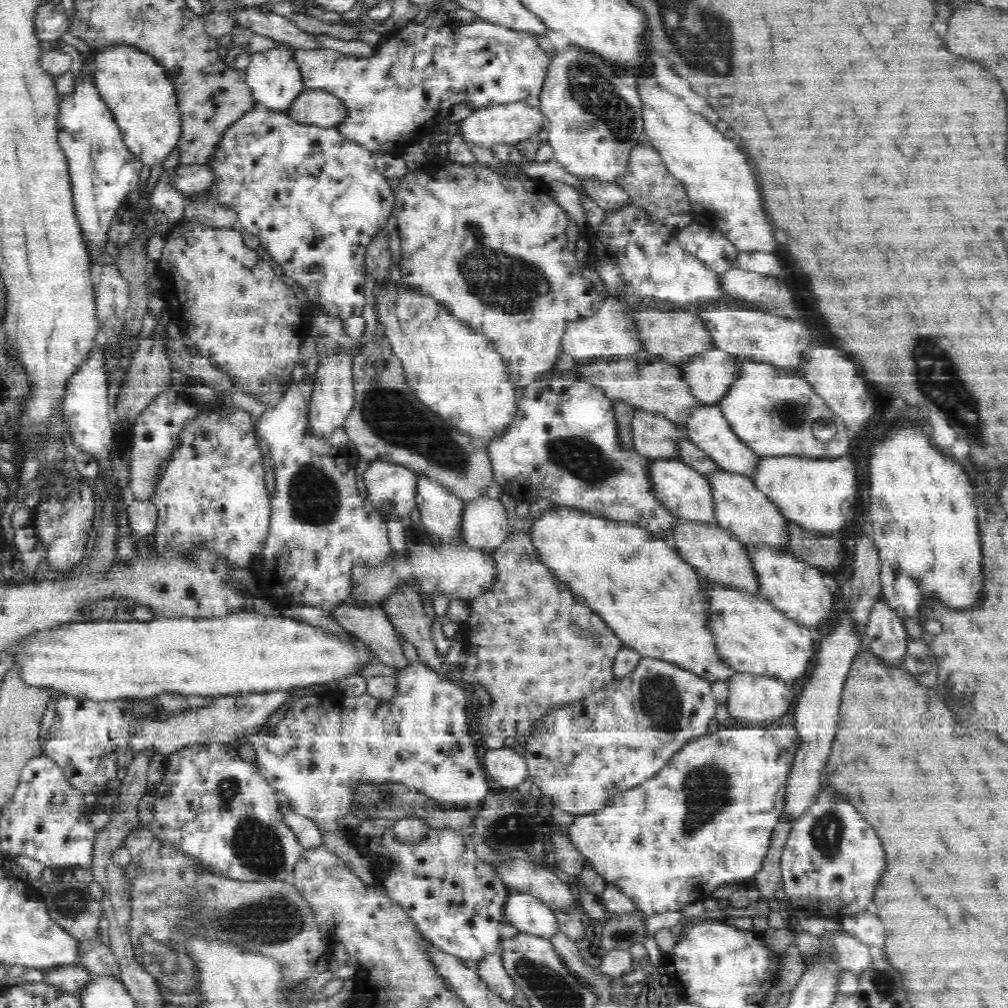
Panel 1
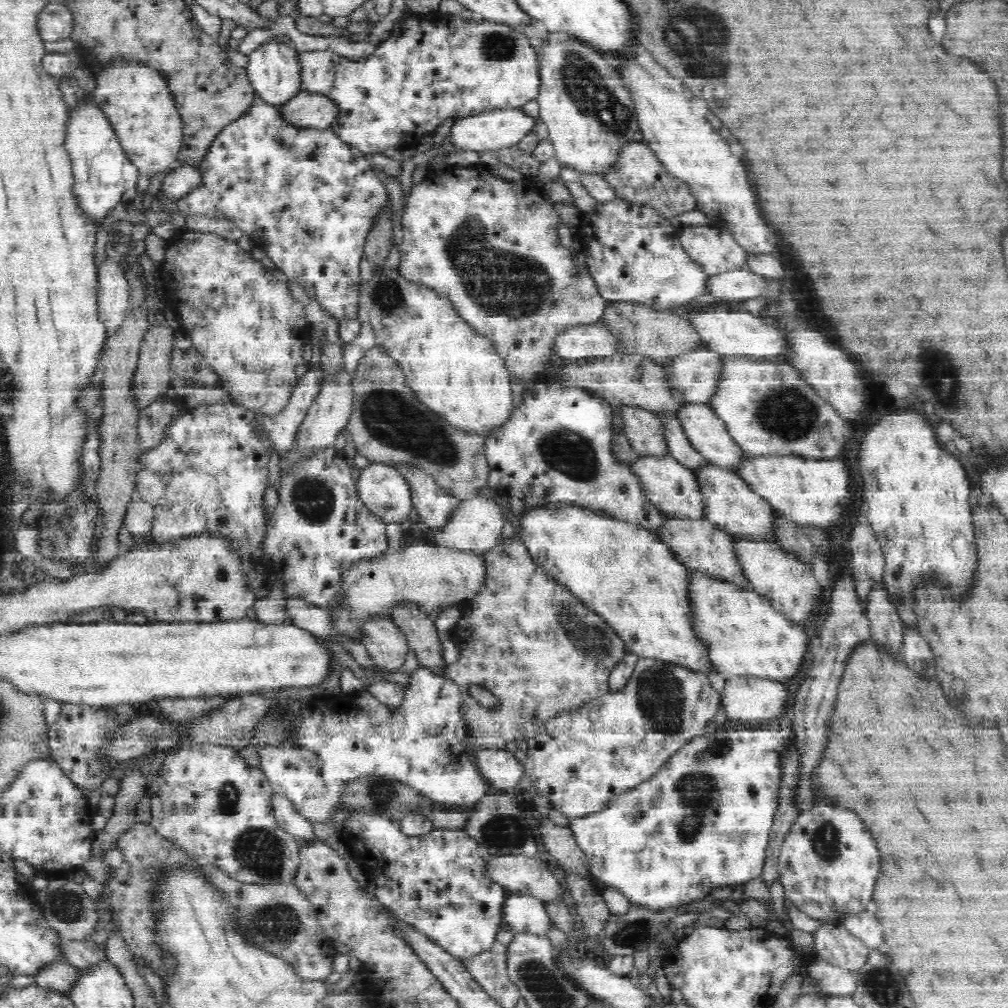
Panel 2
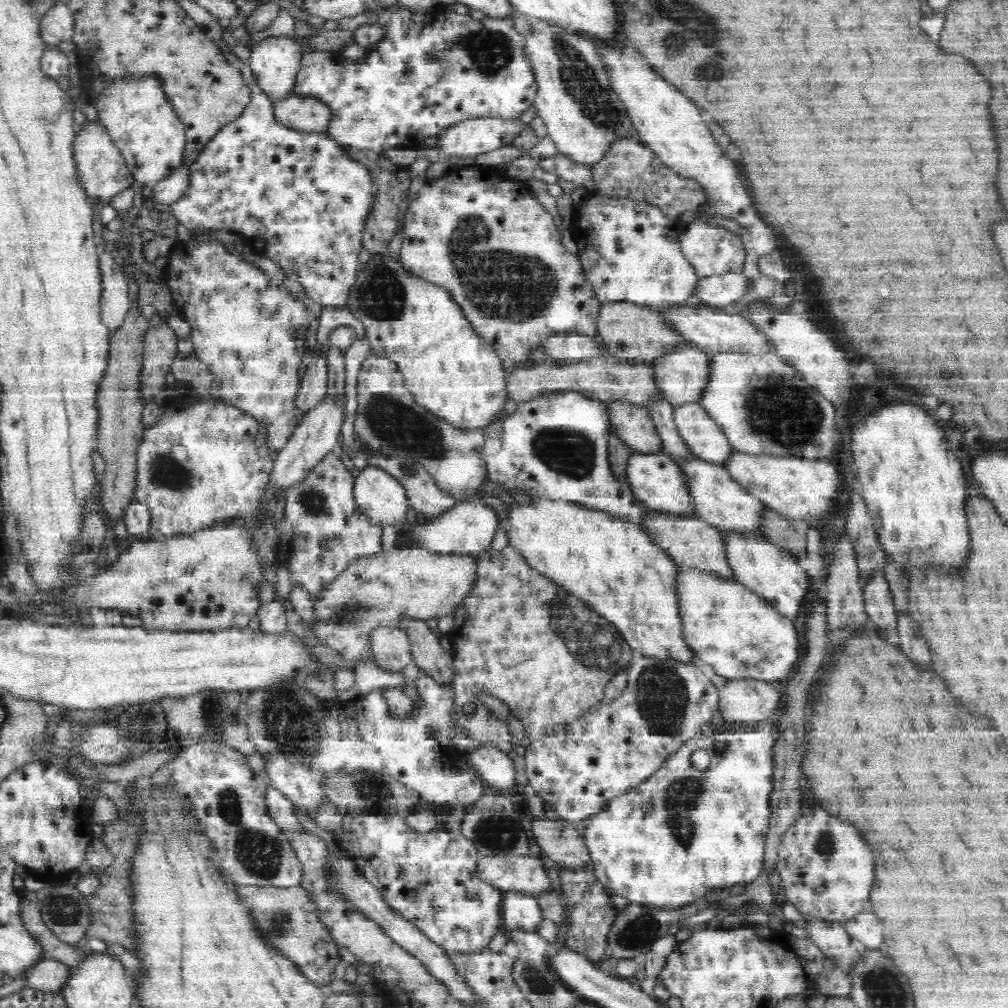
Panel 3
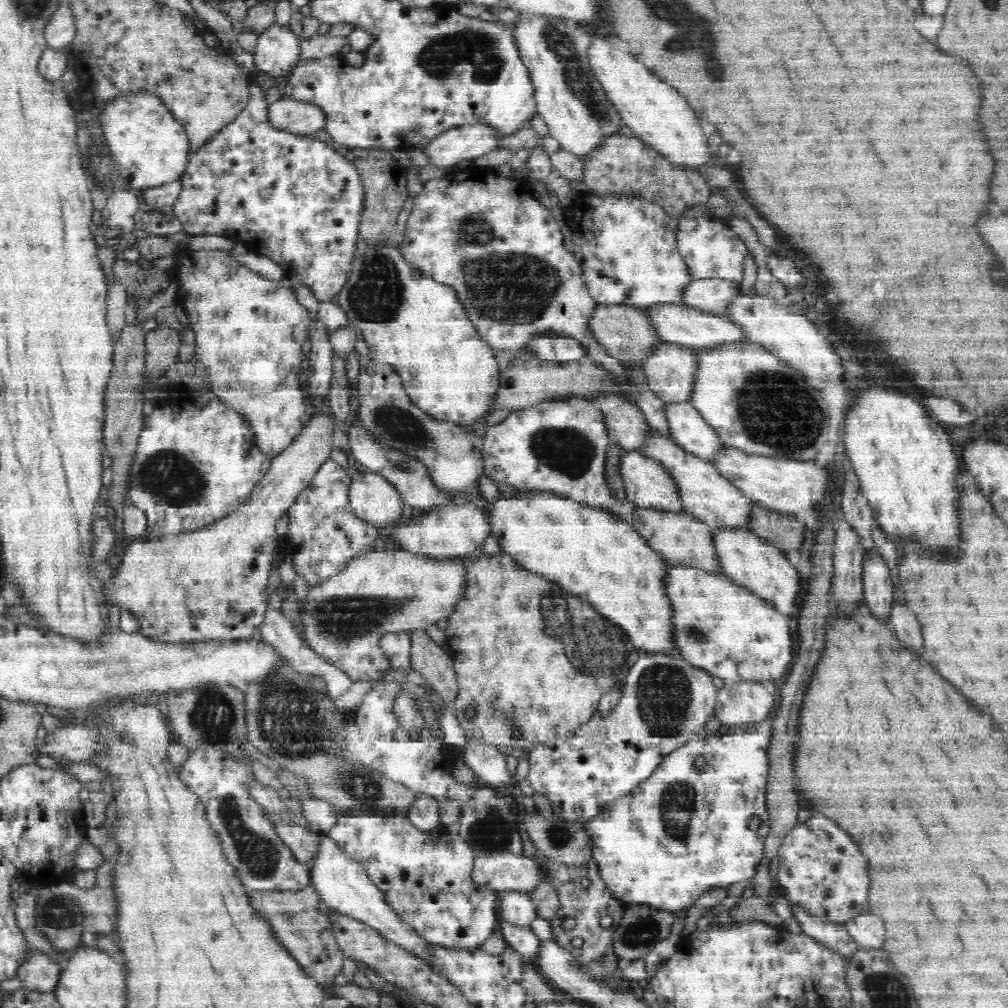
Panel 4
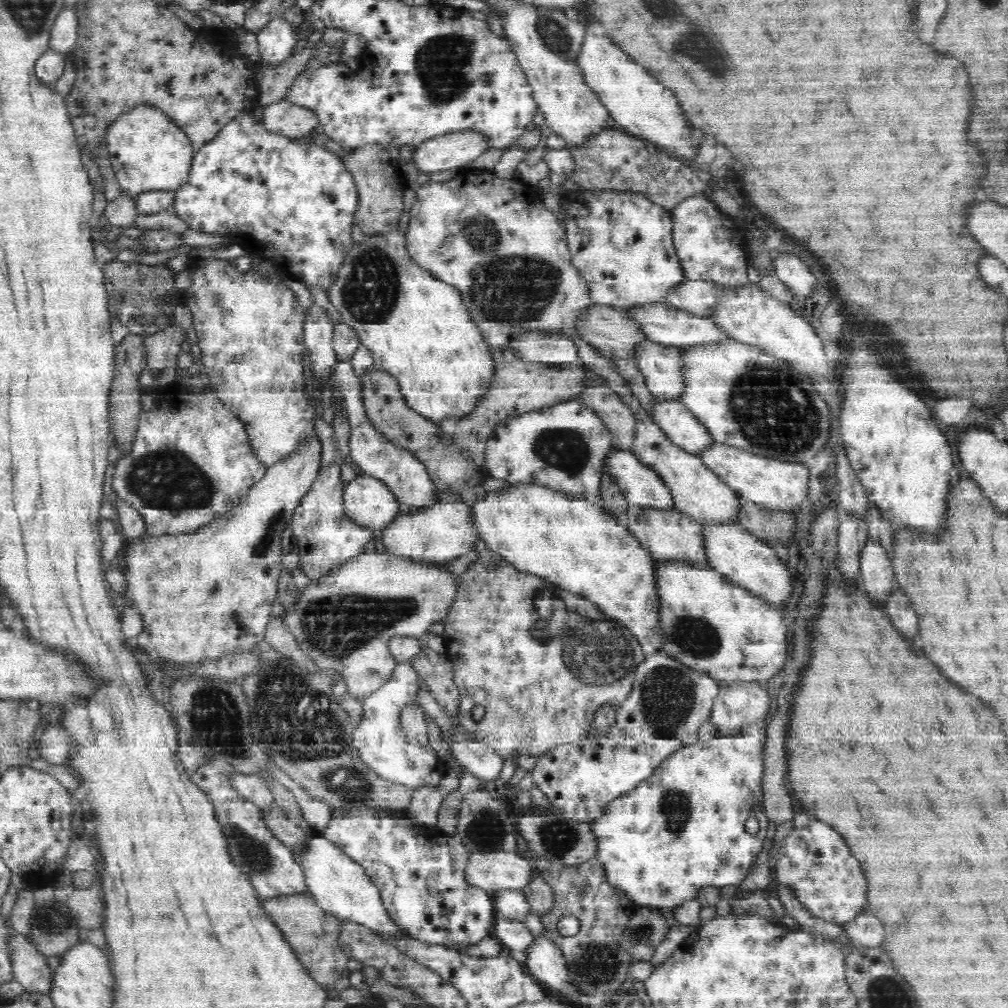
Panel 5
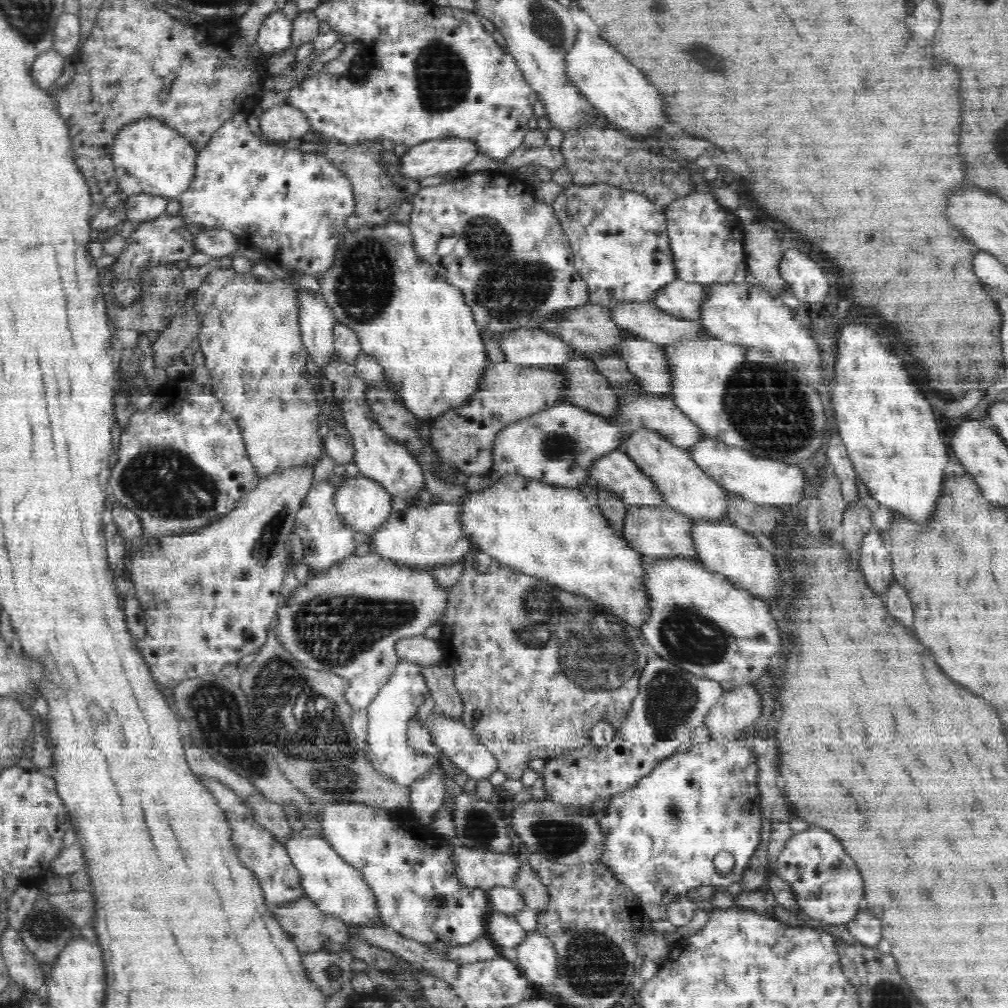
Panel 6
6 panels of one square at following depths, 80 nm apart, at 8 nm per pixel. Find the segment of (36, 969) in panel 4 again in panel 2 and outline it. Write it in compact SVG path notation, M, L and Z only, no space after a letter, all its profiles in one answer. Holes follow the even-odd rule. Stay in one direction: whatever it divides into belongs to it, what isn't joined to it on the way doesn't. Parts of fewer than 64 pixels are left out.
M69 962L52 963L37 972L35 983L44 988L68 993L80 982L83 974L82 970Z

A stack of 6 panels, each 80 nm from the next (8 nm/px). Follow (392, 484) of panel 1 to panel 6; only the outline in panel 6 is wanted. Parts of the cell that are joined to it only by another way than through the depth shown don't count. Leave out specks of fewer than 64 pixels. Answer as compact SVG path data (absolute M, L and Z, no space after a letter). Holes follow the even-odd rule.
M362 474L344 480L336 491L335 500L346 525L362 533L376 533L395 512L392 495L386 487Z

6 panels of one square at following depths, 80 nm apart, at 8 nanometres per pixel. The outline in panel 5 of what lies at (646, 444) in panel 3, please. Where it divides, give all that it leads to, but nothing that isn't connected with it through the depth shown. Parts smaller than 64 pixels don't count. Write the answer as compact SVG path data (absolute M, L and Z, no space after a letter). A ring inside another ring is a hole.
M596 377L592 386L580 398L588 407L594 408L601 418L610 433L612 444L622 451L631 451L634 448L640 416L614 390L608 388L601 377Z

